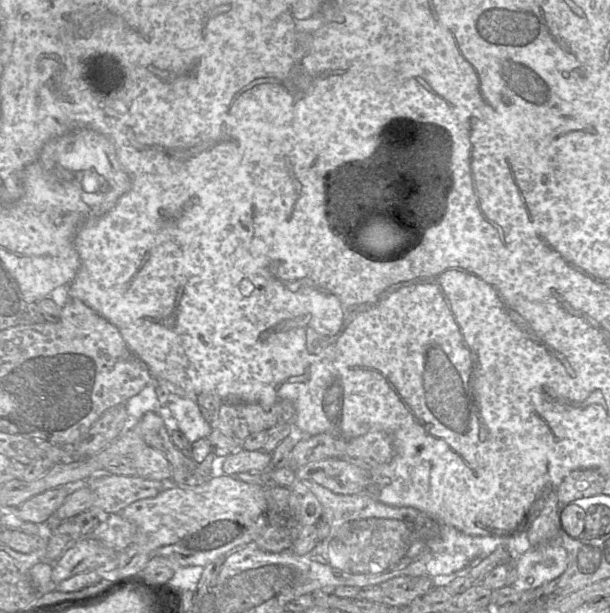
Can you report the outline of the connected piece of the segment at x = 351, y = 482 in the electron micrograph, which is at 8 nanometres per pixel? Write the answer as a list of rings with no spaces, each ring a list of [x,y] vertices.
[[[325,459],[293,469],[296,479],[313,481],[336,494],[366,490],[369,478],[362,468],[342,459]]]

